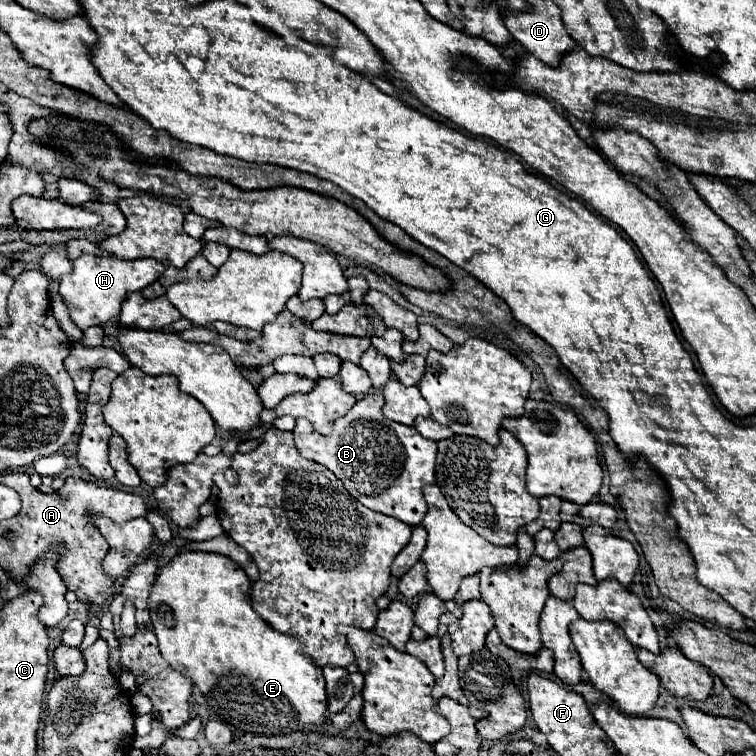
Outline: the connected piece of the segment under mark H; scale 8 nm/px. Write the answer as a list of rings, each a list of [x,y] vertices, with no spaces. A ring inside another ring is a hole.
[[[81,255],[81,259],[73,261],[73,271],[61,277],[59,295],[65,299],[73,323],[85,331],[93,325],[103,325],[109,319],[117,317],[127,295],[155,283],[163,275],[163,271],[165,271],[165,265],[157,259],[125,261],[111,255],[109,257]]]

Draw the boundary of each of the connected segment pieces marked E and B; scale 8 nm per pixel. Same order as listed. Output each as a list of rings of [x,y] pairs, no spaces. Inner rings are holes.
[[[199,551],[177,553],[157,573],[157,581],[149,593],[149,615],[161,655],[175,671],[187,675],[201,693],[215,703],[211,709],[231,727],[275,735],[325,725],[325,679],[321,669],[315,667],[309,655],[303,655],[297,639],[277,633],[255,613],[251,605],[251,581],[233,559]]]
[[[363,395],[351,411],[337,419],[329,435],[319,435],[315,427],[299,417],[293,429],[297,451],[315,463],[327,467],[345,489],[371,511],[397,517],[407,525],[419,525],[425,517],[427,503],[423,499],[423,485],[435,483],[435,455],[437,443],[419,435],[415,427],[389,421],[381,415],[383,395]]]

